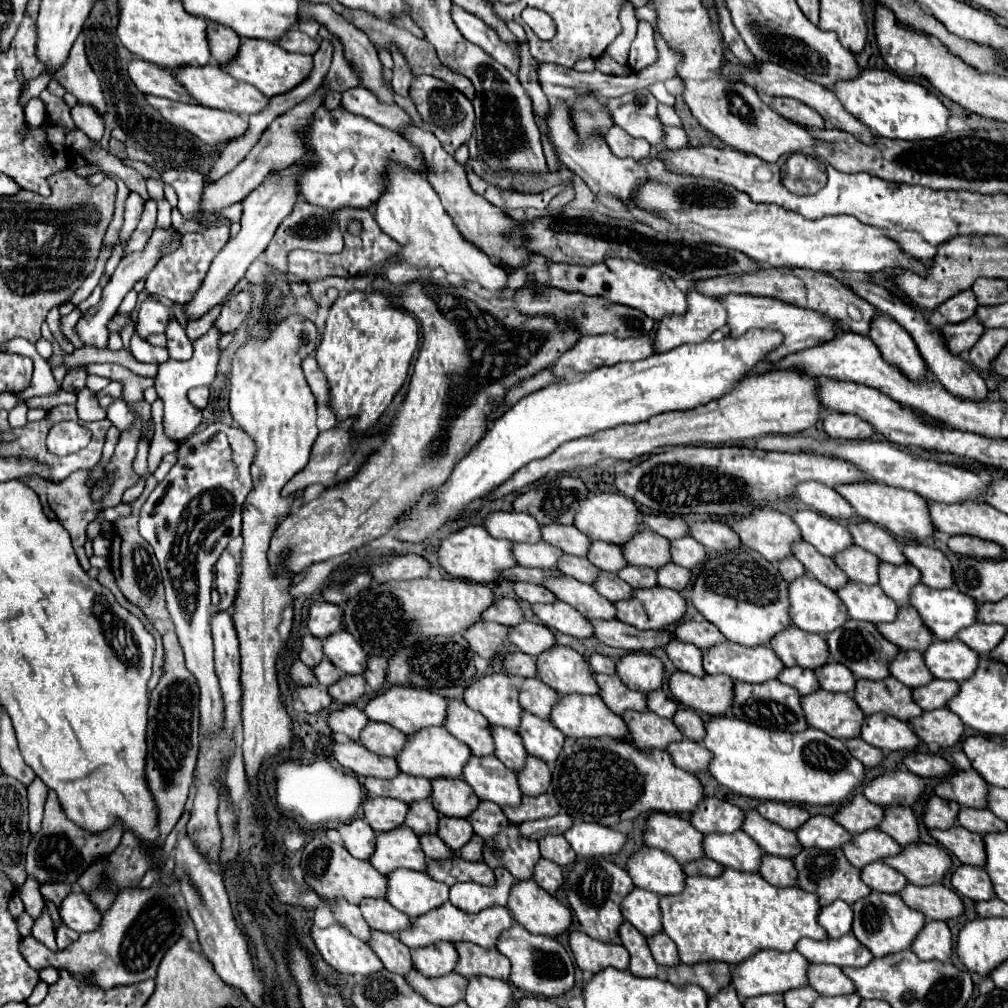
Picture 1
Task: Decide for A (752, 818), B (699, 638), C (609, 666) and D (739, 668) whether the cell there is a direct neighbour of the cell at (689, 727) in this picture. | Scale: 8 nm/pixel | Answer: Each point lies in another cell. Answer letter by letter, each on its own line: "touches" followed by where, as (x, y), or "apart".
A: apart
B: apart
C: apart
D: apart

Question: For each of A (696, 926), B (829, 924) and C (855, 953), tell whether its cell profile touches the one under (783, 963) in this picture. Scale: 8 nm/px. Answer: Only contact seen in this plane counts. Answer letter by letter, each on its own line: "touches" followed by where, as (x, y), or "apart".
A: touches (762, 950)
B: apart
C: touches (803, 956)

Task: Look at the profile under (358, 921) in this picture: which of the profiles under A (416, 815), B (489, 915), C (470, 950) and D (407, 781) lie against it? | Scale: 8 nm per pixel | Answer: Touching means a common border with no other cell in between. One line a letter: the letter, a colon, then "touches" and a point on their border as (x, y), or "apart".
A: apart
B: apart
C: apart
D: apart

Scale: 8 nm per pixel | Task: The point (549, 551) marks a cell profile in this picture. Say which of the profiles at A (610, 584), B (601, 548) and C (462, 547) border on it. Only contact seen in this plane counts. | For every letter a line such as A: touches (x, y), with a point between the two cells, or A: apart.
A: apart
B: apart
C: touches (513, 555)

